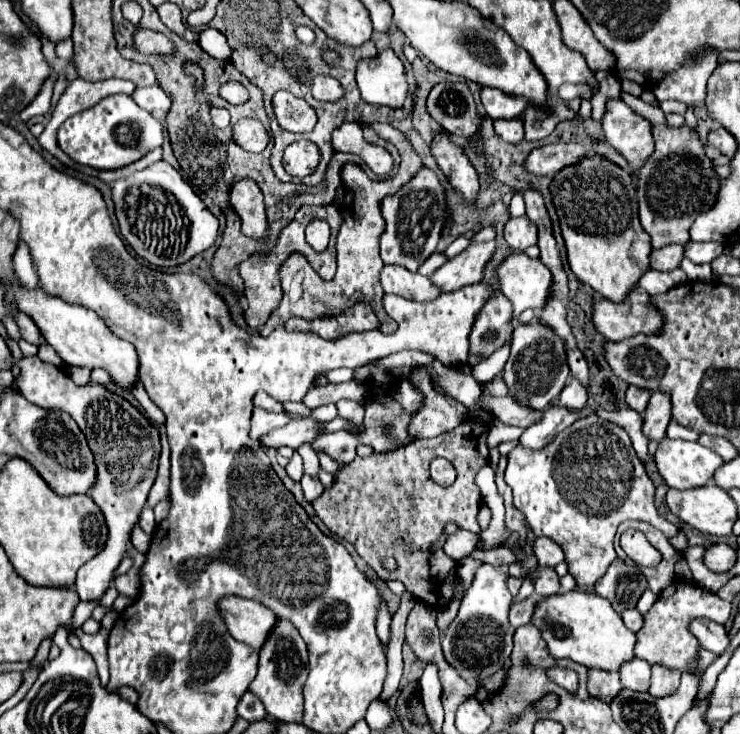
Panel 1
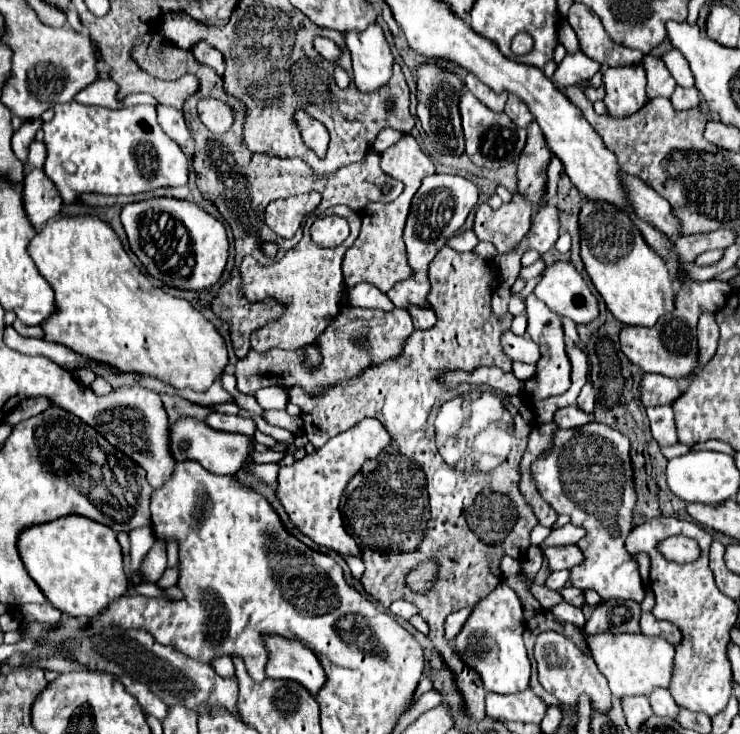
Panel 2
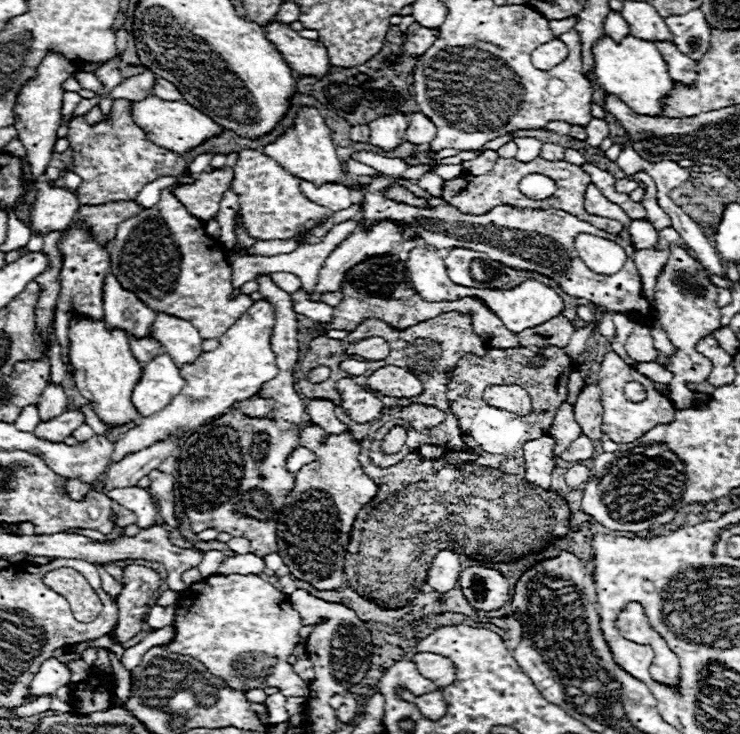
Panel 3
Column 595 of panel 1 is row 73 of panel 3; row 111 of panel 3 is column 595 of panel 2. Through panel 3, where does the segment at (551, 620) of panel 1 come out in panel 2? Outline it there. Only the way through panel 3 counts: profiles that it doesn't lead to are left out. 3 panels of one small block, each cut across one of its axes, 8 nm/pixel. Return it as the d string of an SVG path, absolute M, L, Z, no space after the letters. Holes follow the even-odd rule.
M604 630L598 634L584 632L586 646L590 656L598 664L598 670L610 684L610 690L616 698L644 694L648 696L656 686L668 686L670 670L674 666L674 646L670 646L664 638L644 636L644 634L616 634L612 630Z

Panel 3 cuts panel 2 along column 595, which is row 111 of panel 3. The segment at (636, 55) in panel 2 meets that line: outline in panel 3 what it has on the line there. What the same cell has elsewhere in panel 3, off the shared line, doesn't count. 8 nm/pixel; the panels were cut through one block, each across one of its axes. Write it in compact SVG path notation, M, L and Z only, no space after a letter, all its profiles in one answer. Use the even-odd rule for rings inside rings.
M50 50L44 60L38 64L36 68L36 78L28 80L22 86L22 92L18 94L18 108L14 108L14 128L18 130L18 138L22 140L26 154L28 154L28 162L32 168L34 176L44 174L52 152L54 152L54 142L56 142L56 130L60 128L62 116L60 116L60 108L62 108L62 82L76 72L76 64L72 64L70 60L66 60L62 54Z

